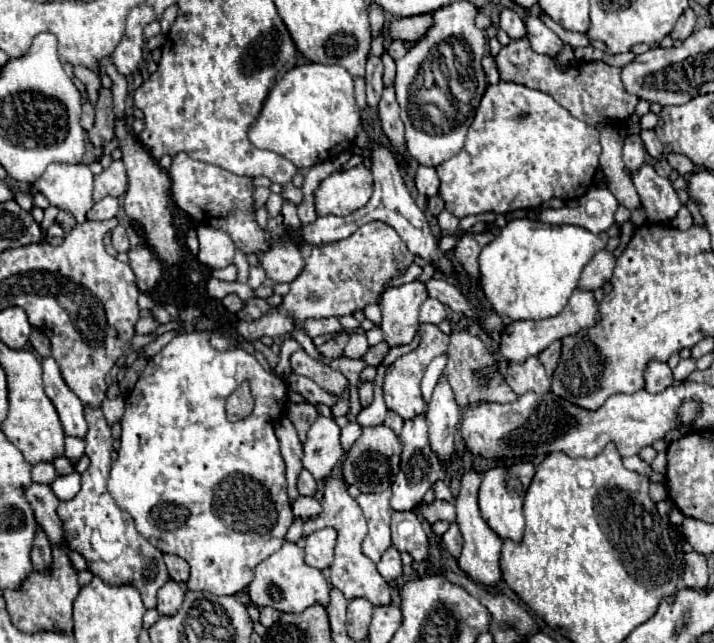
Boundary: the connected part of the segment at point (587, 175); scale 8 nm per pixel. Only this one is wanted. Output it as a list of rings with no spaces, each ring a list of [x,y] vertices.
[[[512,82],[488,84],[474,122],[468,128],[464,148],[436,168],[440,178],[440,196],[446,202],[446,210],[456,218],[464,218],[484,212],[506,214],[520,208],[538,208],[552,196],[566,202],[576,200],[594,184],[598,156],[602,152],[598,136],[600,134],[594,126],[574,118],[550,94]]]

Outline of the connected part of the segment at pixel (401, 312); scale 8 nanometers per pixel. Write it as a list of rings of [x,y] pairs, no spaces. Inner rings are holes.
[[[420,280],[388,288],[382,296],[382,332],[388,346],[410,344],[420,322],[418,308],[428,298],[426,284]]]

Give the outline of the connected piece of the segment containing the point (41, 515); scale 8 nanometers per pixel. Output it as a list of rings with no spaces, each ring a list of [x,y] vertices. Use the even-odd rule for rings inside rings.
[[[32,484],[26,490],[26,498],[30,500],[36,520],[42,526],[42,530],[46,532],[50,544],[54,548],[58,546],[66,546],[66,538],[64,538],[64,528],[62,528],[62,520],[56,514],[56,508],[60,504],[60,500],[54,496],[52,488],[46,484]]]

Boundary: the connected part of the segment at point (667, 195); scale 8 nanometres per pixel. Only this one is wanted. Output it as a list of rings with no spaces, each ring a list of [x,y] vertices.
[[[642,164],[642,168],[630,174],[630,178],[640,194],[650,222],[670,222],[676,216],[682,204],[668,178],[658,176],[650,164]]]

